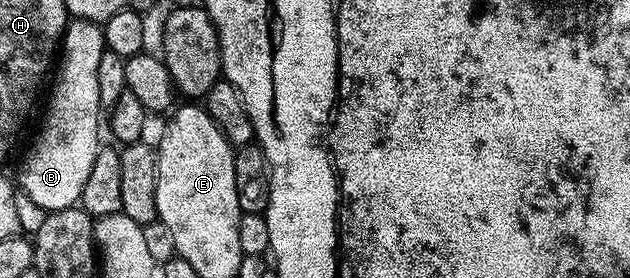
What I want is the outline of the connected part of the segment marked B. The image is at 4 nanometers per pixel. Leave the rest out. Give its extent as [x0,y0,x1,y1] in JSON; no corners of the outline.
[16,18,104,212]

